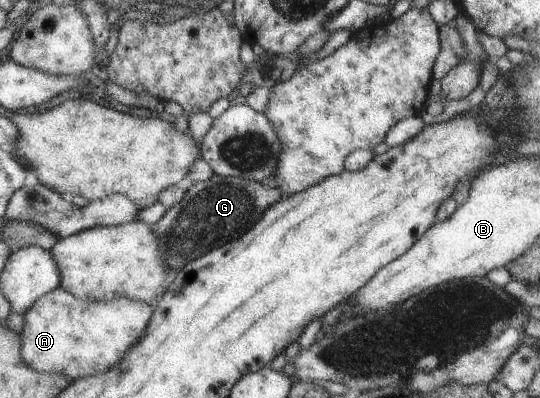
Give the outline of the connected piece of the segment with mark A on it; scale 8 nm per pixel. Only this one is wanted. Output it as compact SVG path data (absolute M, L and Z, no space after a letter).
M57 287L39 296L24 312L23 326L18 334L19 356L23 364L35 372L61 374L72 381L85 376L95 376L117 364L127 354L127 350L135 344L135 340L143 336L143 330L147 328L151 314L152 307L145 302L123 297L105 302L81 300L71 296L63 288Z

